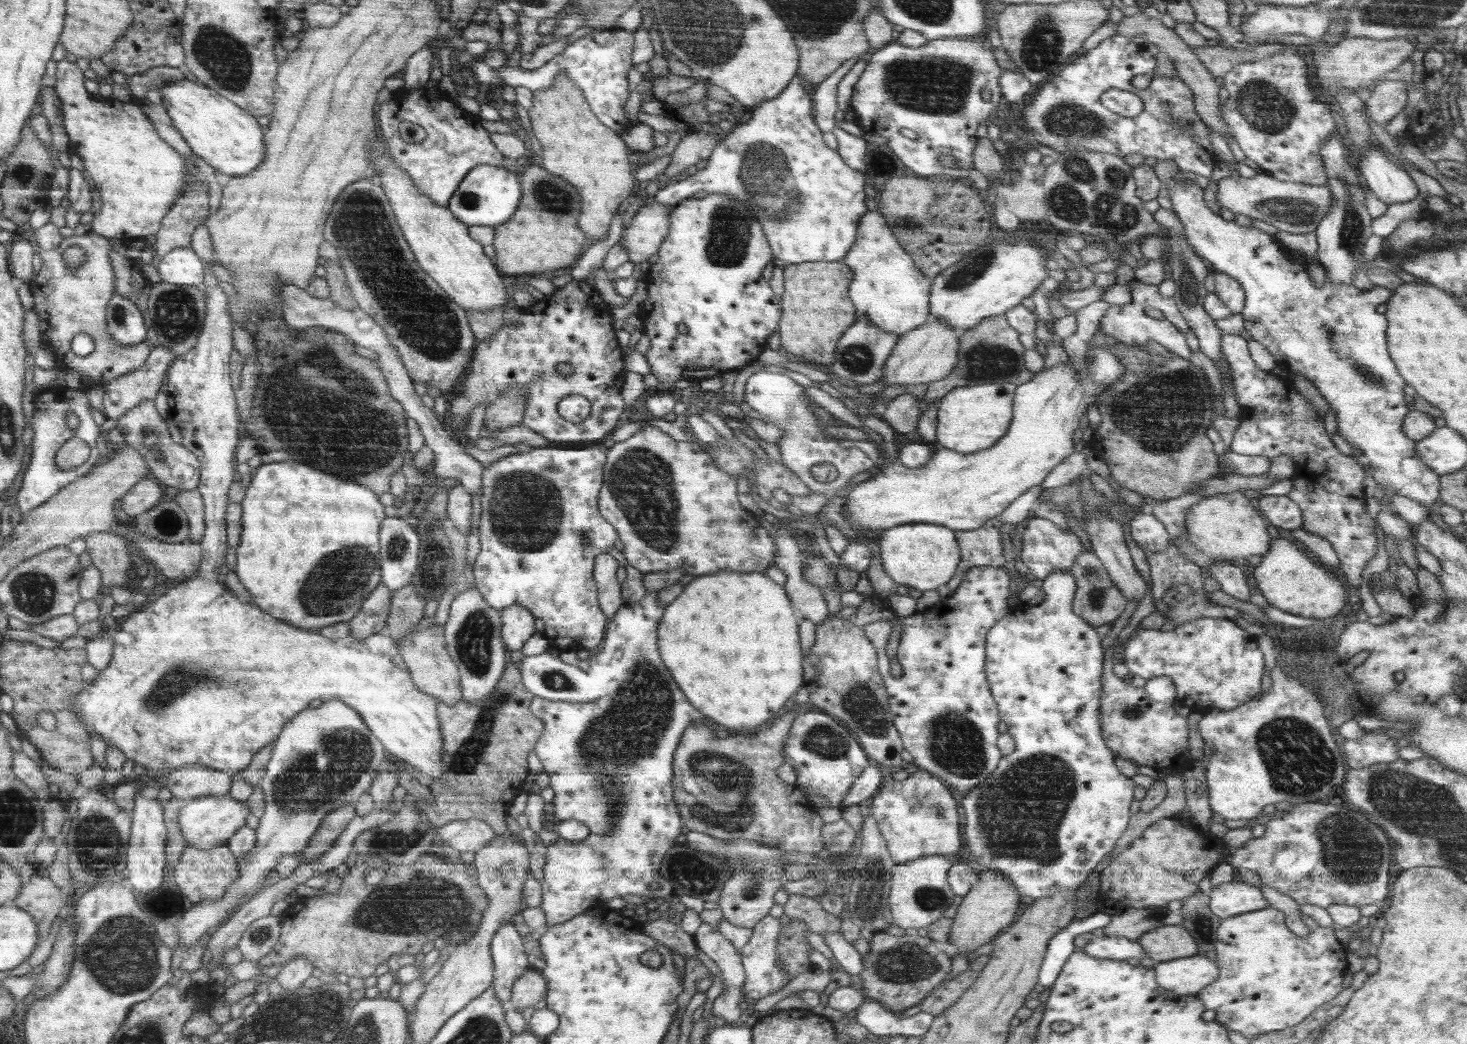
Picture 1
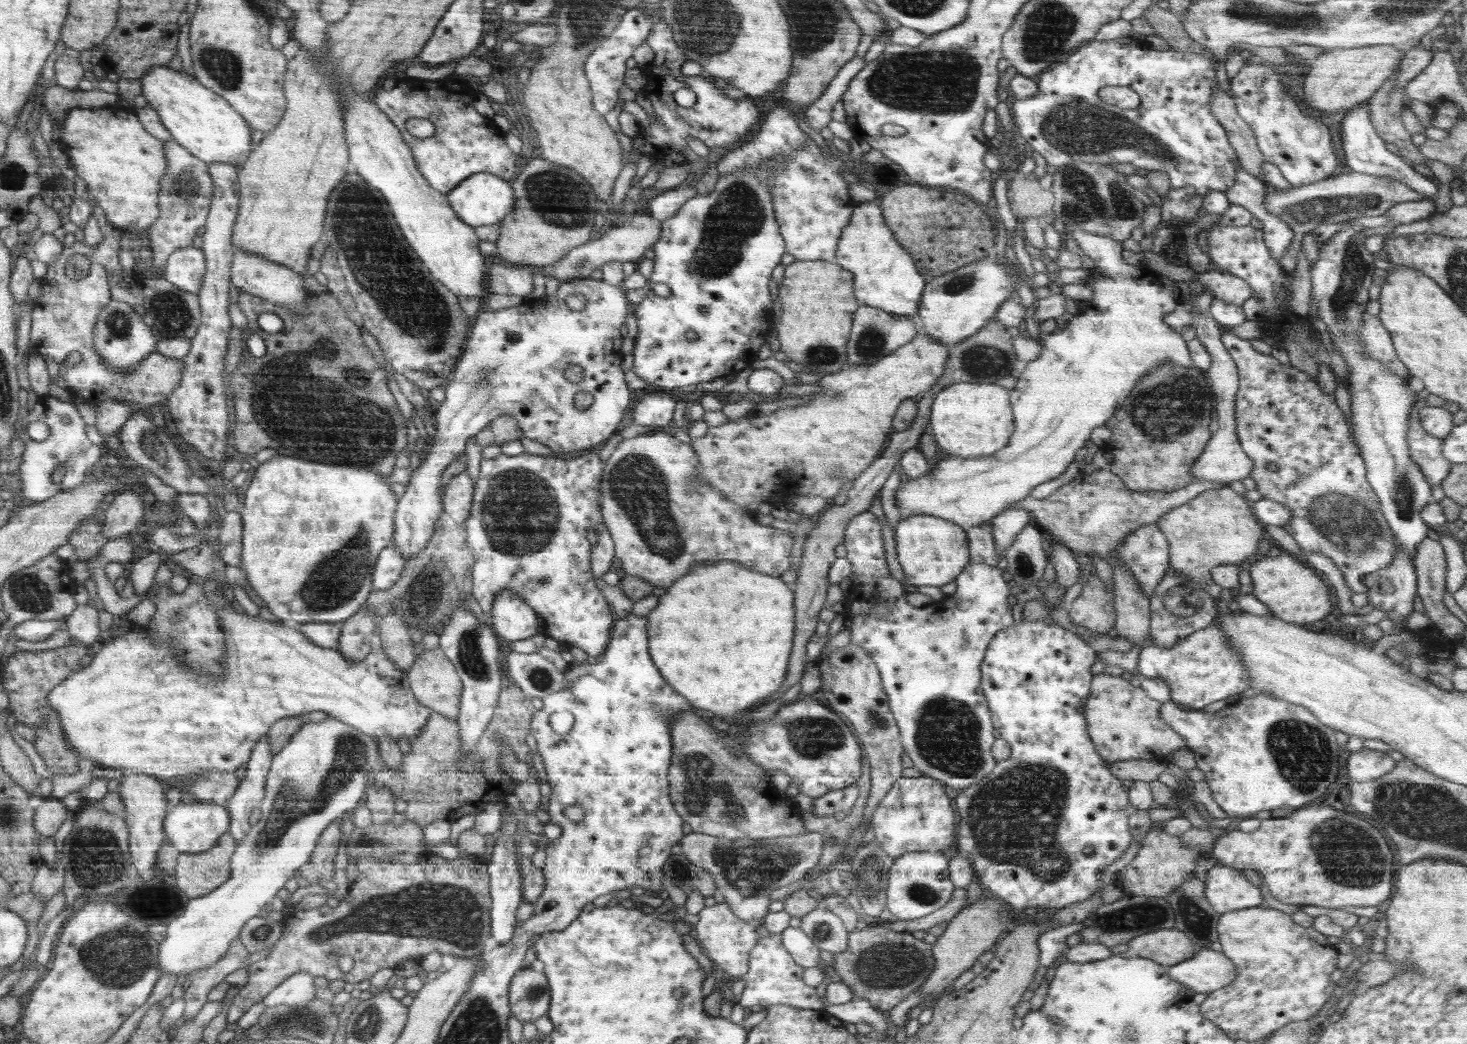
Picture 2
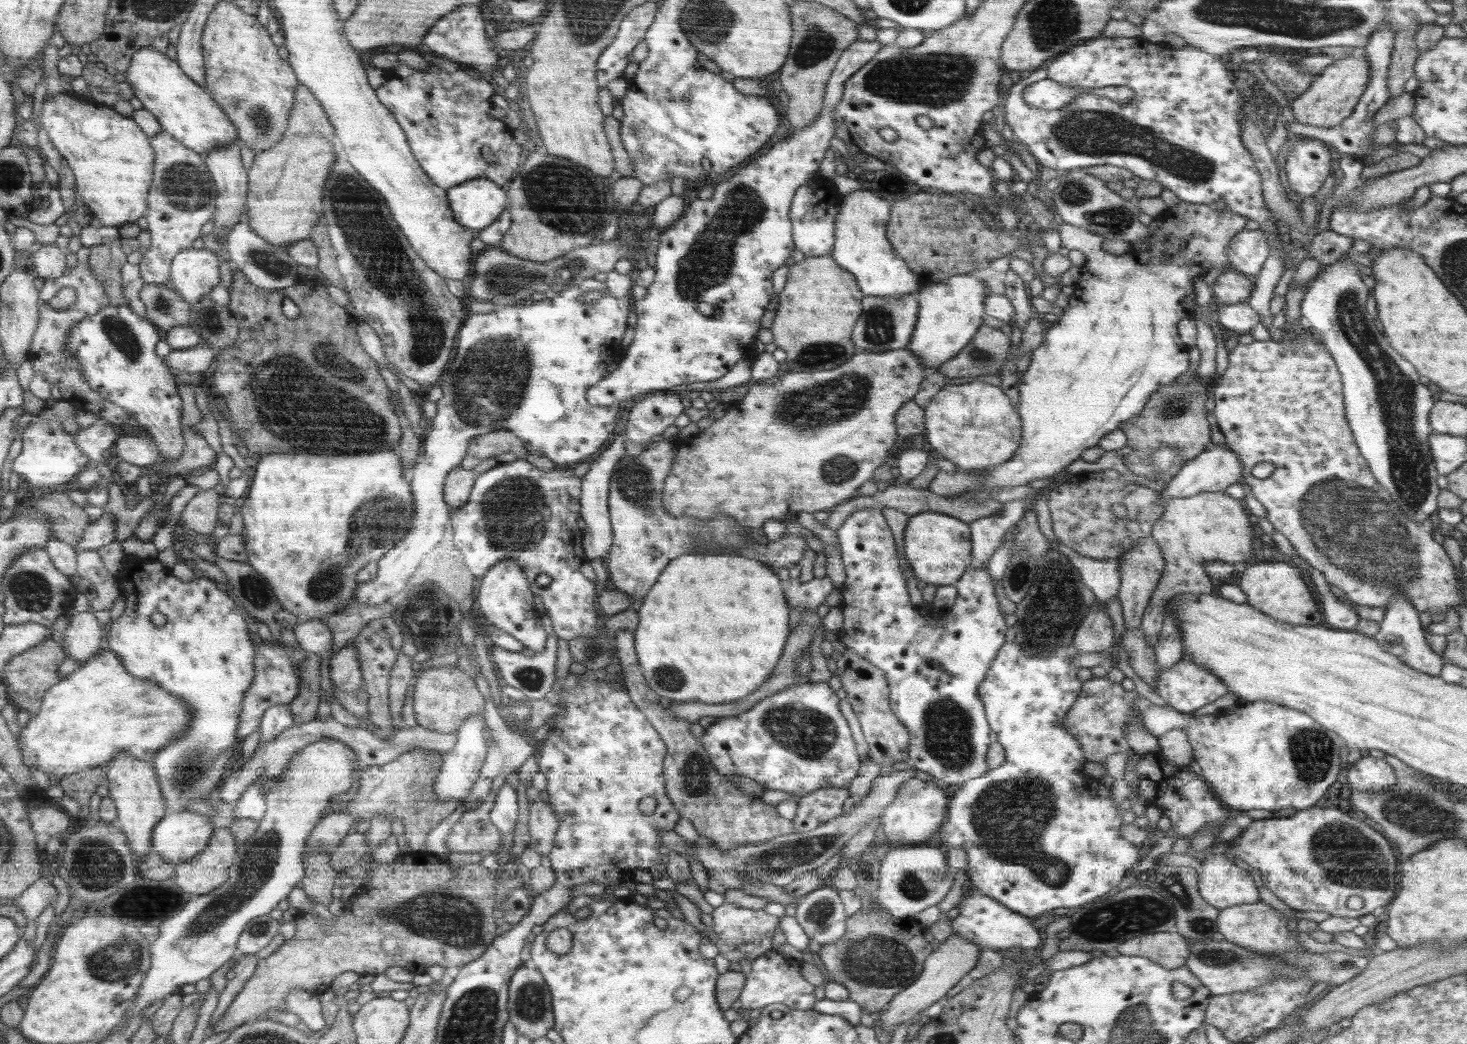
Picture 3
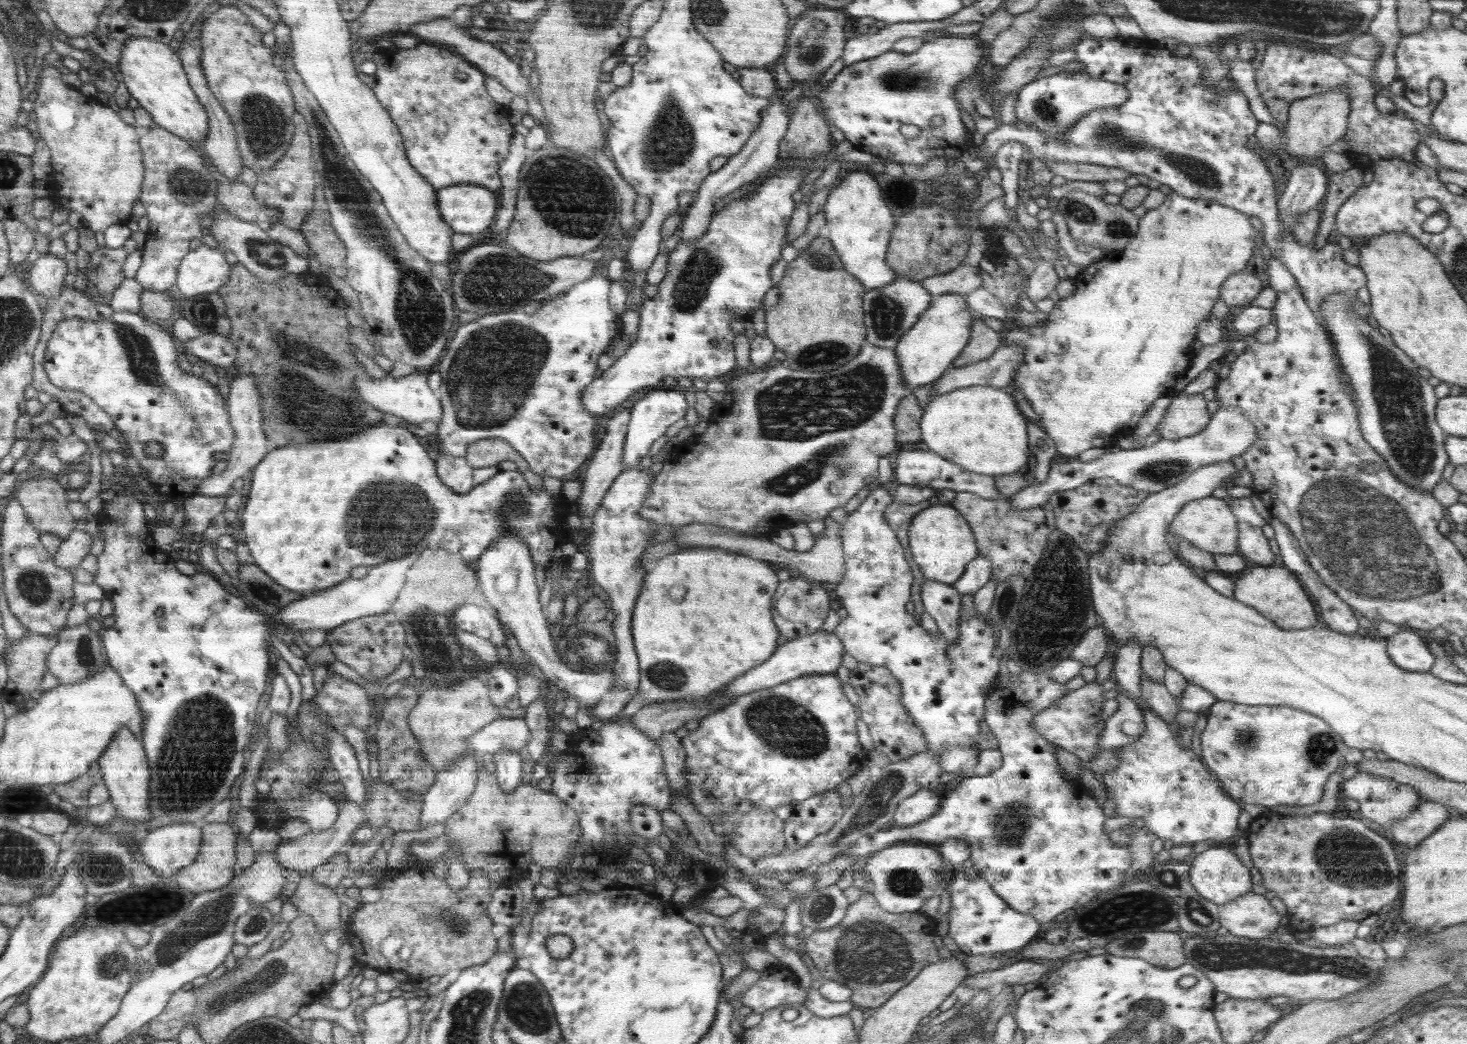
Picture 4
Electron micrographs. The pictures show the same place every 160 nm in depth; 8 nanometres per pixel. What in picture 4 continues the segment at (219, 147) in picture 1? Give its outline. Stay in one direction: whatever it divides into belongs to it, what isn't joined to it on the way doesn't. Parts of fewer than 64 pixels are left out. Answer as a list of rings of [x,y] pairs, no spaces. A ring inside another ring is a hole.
[[[130,38],[115,69],[122,73],[122,82],[126,84],[131,97],[149,111],[156,126],[172,131],[187,141],[202,144],[209,134],[209,115],[192,84],[188,84],[189,78],[182,70],[180,59],[170,44],[150,38]]]

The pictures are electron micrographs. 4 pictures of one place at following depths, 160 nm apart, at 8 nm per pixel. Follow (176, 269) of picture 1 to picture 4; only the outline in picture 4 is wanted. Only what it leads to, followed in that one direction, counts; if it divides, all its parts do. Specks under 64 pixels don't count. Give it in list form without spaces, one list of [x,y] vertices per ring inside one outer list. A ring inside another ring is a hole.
[[[202,245],[190,250],[178,267],[176,294],[188,299],[198,294],[216,293],[229,282],[232,269],[219,248]]]

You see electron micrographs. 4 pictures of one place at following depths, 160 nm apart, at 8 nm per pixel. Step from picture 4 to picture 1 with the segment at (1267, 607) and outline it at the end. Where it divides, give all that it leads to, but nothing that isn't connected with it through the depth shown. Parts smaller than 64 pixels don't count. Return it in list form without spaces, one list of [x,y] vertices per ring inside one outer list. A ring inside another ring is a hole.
[[[1278,537],[1271,541],[1270,548],[1262,561],[1254,567],[1254,580],[1259,592],[1272,606],[1298,614],[1304,618],[1323,621],[1334,617],[1347,603],[1344,601],[1346,588],[1340,583],[1336,569],[1316,561],[1305,548],[1295,540]]]

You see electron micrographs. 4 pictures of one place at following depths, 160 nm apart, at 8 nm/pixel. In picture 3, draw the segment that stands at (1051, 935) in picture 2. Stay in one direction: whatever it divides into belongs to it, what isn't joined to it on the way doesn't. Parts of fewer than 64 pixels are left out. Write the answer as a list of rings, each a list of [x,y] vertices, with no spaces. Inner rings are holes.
[[[970,885],[962,900],[955,907],[958,908],[959,915],[951,920],[953,934],[980,946],[982,950],[986,948],[992,948],[993,950],[1010,949],[1015,946],[1025,950],[1037,947],[1038,944],[1042,943],[1043,934],[1034,927],[1033,920],[1010,910],[995,898],[983,895]]]

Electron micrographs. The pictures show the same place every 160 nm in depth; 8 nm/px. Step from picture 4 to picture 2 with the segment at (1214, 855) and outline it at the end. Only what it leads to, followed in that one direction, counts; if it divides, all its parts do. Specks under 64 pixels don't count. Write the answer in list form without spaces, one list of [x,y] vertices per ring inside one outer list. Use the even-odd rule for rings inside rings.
[[[1224,865],[1214,866],[1207,872],[1205,897],[1220,915],[1262,904],[1260,889],[1250,883],[1242,872]]]

